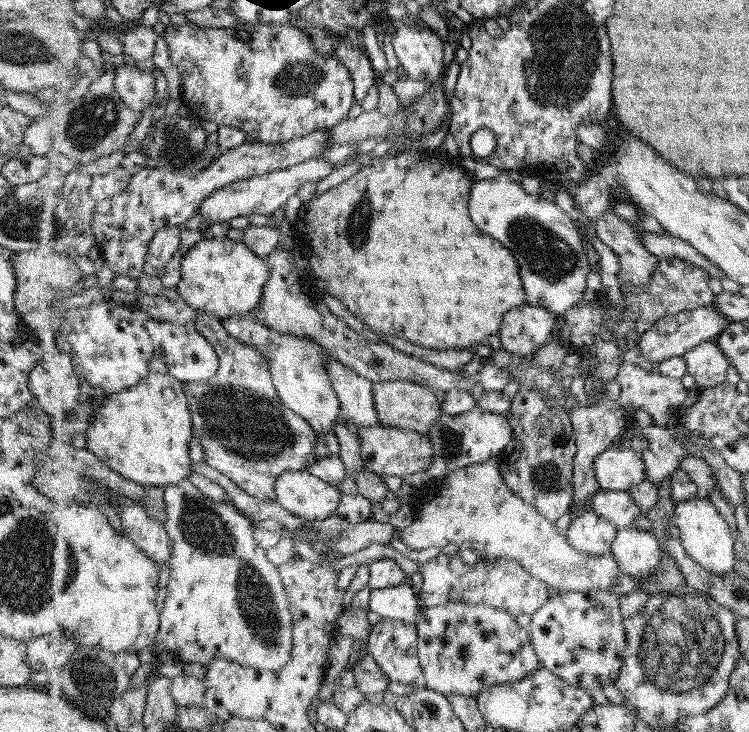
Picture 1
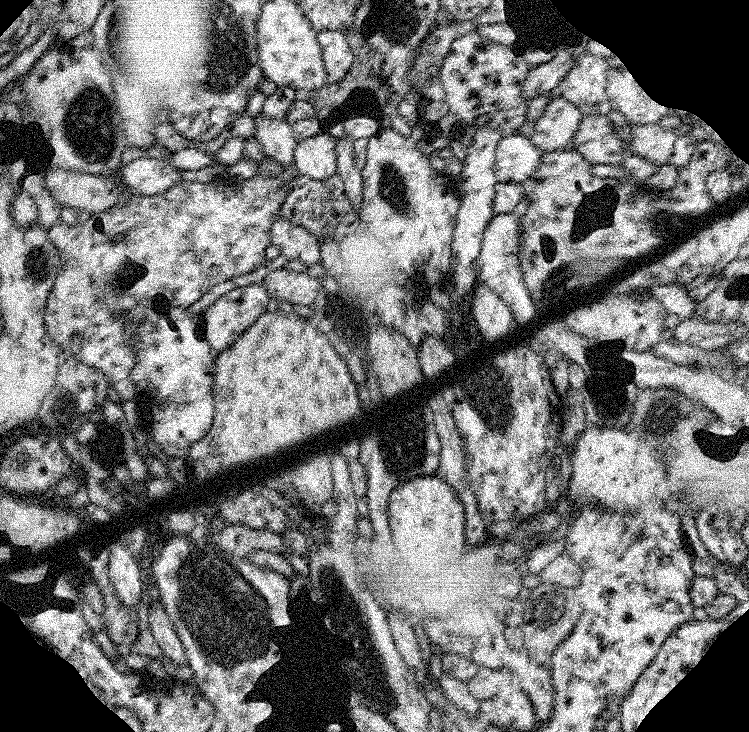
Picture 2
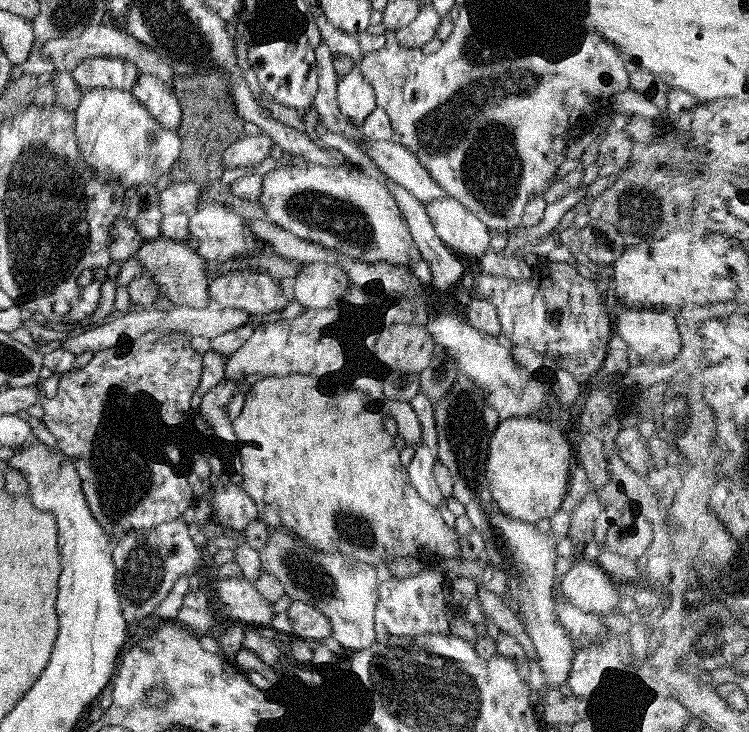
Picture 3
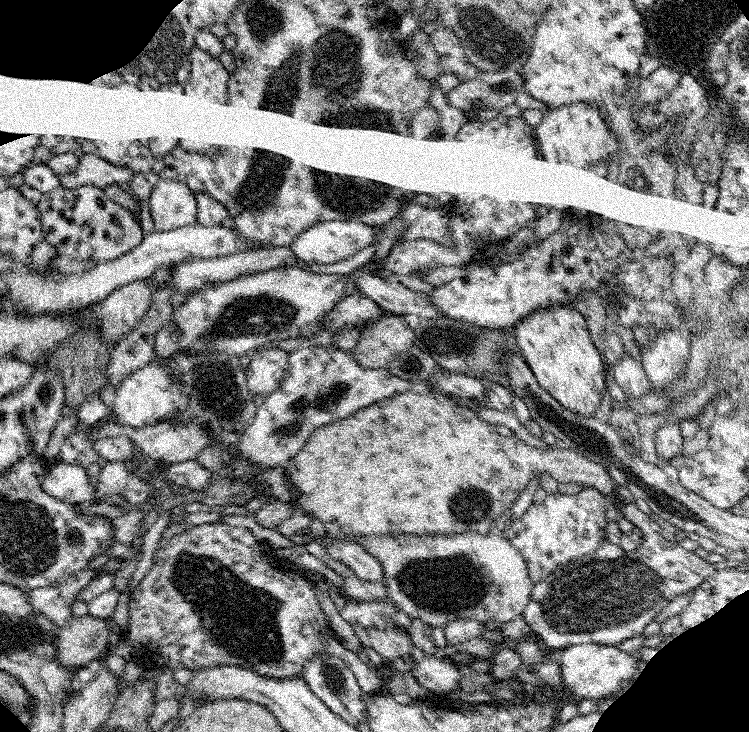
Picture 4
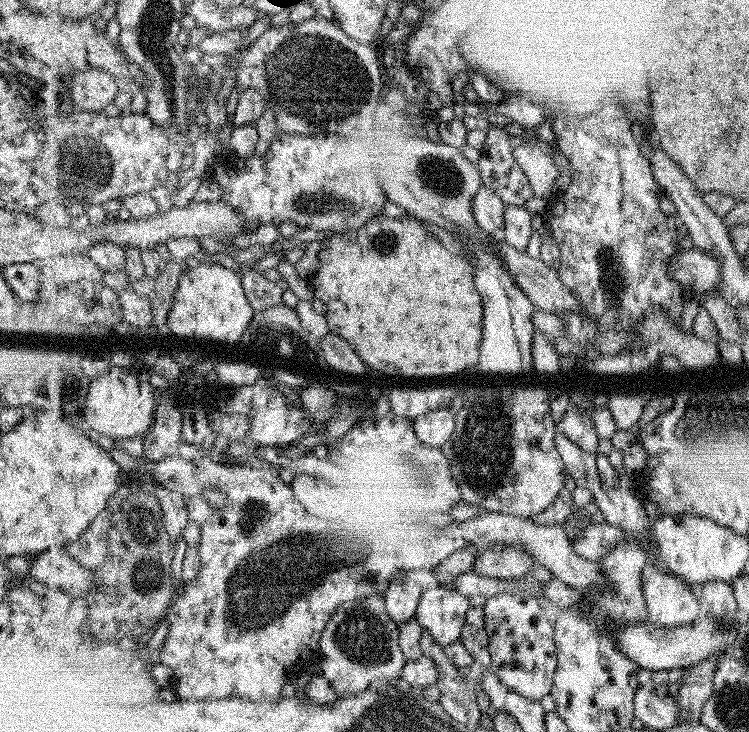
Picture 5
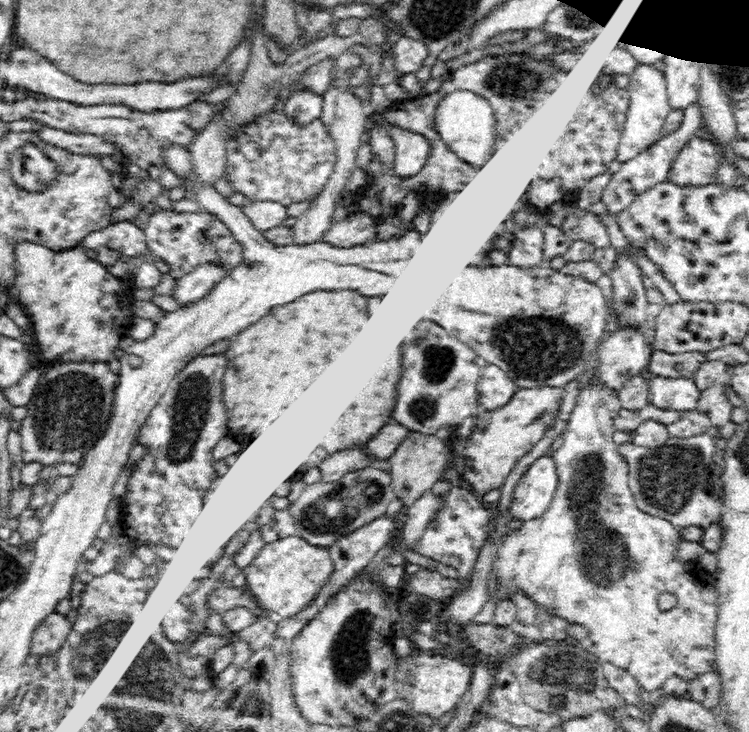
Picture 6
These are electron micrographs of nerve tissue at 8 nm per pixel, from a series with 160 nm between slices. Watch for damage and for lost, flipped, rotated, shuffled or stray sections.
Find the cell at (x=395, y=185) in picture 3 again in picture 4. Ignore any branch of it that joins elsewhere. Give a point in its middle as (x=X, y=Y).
(x=393, y=299)

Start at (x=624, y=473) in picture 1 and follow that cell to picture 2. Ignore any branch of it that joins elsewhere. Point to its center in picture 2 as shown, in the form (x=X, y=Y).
(x=313, y=156)

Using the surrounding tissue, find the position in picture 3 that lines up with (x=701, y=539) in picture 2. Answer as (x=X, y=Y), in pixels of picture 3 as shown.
(x=748, y=292)

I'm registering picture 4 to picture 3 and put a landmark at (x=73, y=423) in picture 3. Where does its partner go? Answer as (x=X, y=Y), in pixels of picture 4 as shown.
(x=169, y=631)

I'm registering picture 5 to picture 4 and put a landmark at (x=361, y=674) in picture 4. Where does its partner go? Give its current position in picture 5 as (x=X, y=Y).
(x=550, y=126)

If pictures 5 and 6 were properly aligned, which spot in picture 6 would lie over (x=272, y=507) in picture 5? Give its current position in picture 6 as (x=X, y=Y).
(x=534, y=549)

